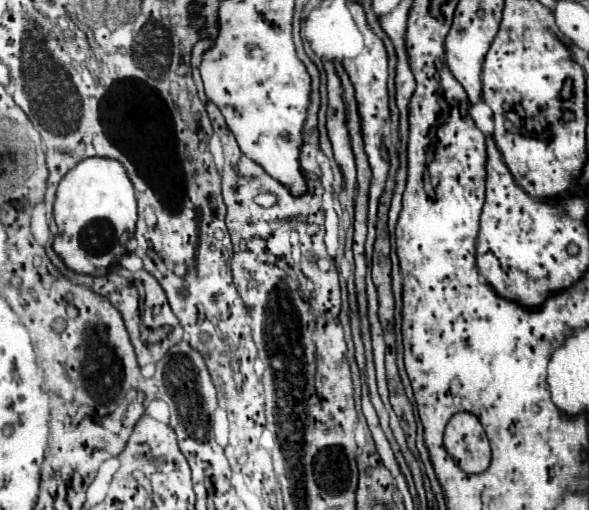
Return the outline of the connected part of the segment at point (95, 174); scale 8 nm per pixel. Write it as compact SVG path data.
M86 158L74 166L60 182L54 202L54 222L58 234L52 250L68 270L78 274L102 276L112 270L126 252L126 242L134 236L136 194L124 166L110 158Z

